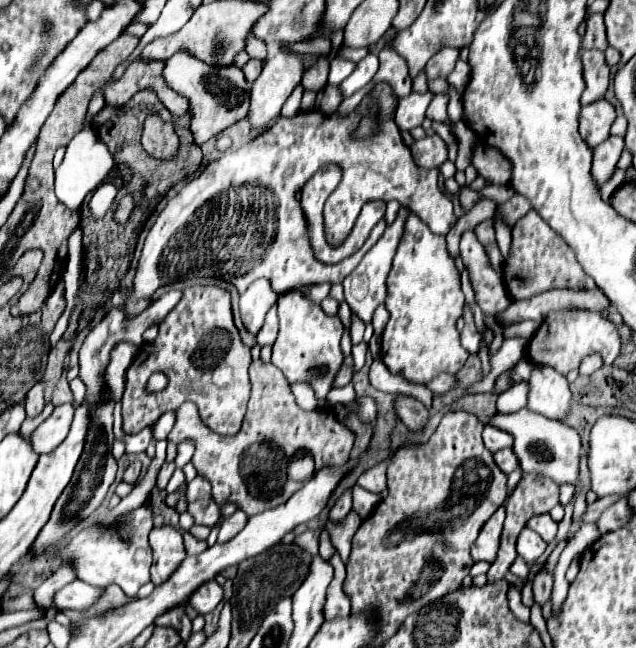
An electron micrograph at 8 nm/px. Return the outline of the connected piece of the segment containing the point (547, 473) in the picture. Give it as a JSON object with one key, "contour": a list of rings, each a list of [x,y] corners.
{"contour":[[[527,408],[513,412],[513,414],[493,414],[489,418],[491,426],[497,426],[505,432],[509,432],[515,438],[513,452],[521,460],[521,468],[527,474],[535,474],[541,478],[551,478],[553,482],[574,483],[577,504],[574,506],[573,518],[581,518],[587,507],[586,493],[578,490],[579,483],[579,456],[581,456],[581,438],[575,428],[559,422],[545,418],[537,412],[531,412]]]}

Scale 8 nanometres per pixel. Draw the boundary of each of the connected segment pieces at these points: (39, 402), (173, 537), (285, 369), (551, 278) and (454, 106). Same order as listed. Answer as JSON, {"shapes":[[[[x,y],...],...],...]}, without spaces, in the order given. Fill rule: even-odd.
{"shapes":[[[[35,384],[35,388],[29,390],[29,394],[25,396],[25,410],[27,410],[27,418],[35,418],[43,412],[45,400],[43,400],[43,384]]],[[[159,526],[153,528],[149,534],[149,544],[153,548],[153,568],[151,568],[151,582],[163,584],[185,560],[187,552],[183,546],[183,536],[173,526]]],[[[298,291],[280,295],[277,307],[279,336],[273,344],[271,362],[291,384],[305,382],[315,390],[317,398],[325,398],[331,392],[337,372],[343,364],[343,352],[339,346],[343,334],[341,320],[337,316],[327,316],[319,304],[313,304]]],[[[533,208],[513,226],[513,242],[503,266],[507,282],[511,274],[511,286],[507,284],[507,288],[513,300],[527,300],[553,288],[571,288],[571,290],[589,288],[589,276],[585,276],[579,270],[579,262],[575,260],[573,250],[567,248],[565,240],[561,240]]],[[[453,88],[449,90],[449,96],[451,96],[449,108],[447,108],[449,120],[463,120],[463,106],[457,102],[457,96],[455,96],[455,90],[453,90]]]]}

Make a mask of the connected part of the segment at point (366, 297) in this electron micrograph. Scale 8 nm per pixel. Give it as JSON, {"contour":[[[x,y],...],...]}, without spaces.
{"contour":[[[401,206],[397,218],[393,224],[387,226],[385,234],[379,238],[379,242],[365,254],[365,258],[361,260],[361,264],[343,280],[343,288],[345,288],[345,302],[351,306],[351,310],[365,322],[371,322],[371,316],[373,316],[373,310],[385,302],[387,298],[387,276],[389,276],[389,270],[391,270],[391,264],[393,264],[393,258],[395,258],[395,252],[397,252],[397,246],[399,246],[399,240],[405,232],[405,218],[411,214],[409,208]]]}

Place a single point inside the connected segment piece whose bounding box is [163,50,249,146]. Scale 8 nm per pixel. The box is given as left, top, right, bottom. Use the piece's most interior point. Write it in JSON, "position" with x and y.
{"position":[218,96]}

